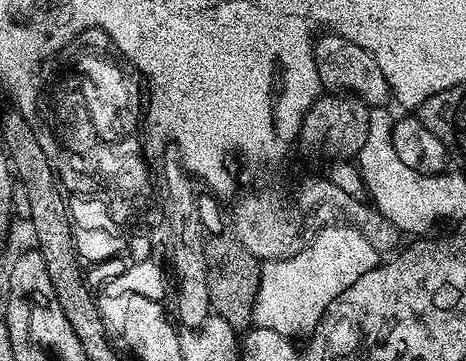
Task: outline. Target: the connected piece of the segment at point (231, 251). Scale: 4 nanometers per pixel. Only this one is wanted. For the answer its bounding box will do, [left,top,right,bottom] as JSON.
[206,228,261,331]

